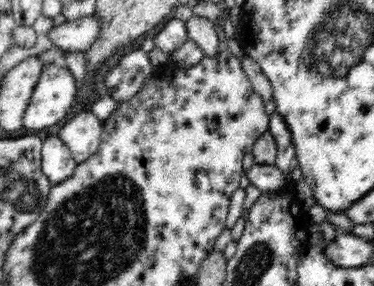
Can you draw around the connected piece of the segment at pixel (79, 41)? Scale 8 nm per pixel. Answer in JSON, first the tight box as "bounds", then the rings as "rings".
{"bounds":[46,17,99,52],"rings":[[[84,17],[75,21],[65,21],[57,27],[53,26],[46,36],[52,46],[63,51],[83,52],[89,49],[99,35],[99,18]]]}

